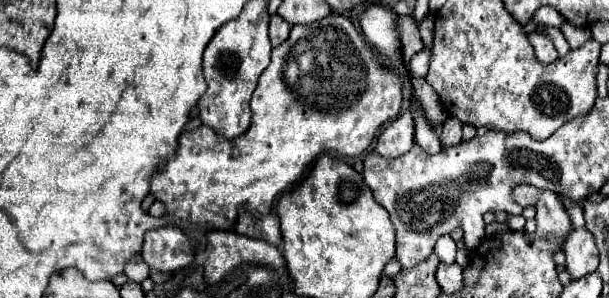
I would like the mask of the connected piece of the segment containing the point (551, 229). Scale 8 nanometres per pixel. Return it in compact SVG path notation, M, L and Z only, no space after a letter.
M542 191L538 201L536 201L536 211L538 211L538 229L536 229L536 237L548 237L552 235L554 239L562 241L566 239L566 235L572 231L570 219L564 211L562 201L558 199L556 193L550 191Z

